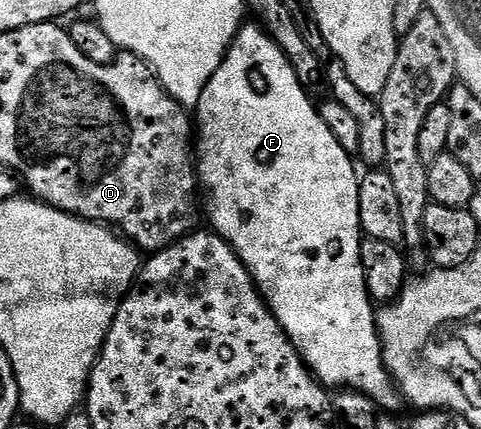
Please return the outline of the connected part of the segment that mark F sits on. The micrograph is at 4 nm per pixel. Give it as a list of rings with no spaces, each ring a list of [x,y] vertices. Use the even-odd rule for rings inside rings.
[[[252,24],[242,25],[241,29],[237,32],[237,37],[234,38],[233,43],[229,45],[229,51],[225,53],[225,59],[219,64],[219,68],[215,72],[215,76],[211,76],[211,80],[207,84],[207,88],[203,88],[203,96],[199,100],[199,104],[195,108],[195,169],[197,172],[197,181],[199,183],[200,193],[205,193],[205,202],[203,198],[203,206],[209,209],[209,222],[215,233],[222,238],[225,242],[229,243],[234,250],[237,251],[239,260],[244,266],[249,269],[249,275],[253,277],[253,281],[257,284],[257,289],[261,291],[261,297],[265,299],[265,303],[269,305],[269,310],[279,320],[279,324],[285,329],[285,334],[293,341],[293,346],[301,353],[301,358],[305,361],[306,366],[313,371],[318,382],[326,388],[348,388],[350,390],[359,390],[362,394],[369,397],[374,404],[376,404],[382,411],[393,412],[397,405],[402,405],[403,398],[399,393],[394,381],[389,376],[389,370],[385,366],[385,358],[381,355],[381,335],[377,333],[377,320],[375,317],[375,303],[369,297],[369,289],[365,283],[363,276],[363,264],[361,263],[361,221],[359,220],[359,170],[353,167],[354,159],[346,152],[345,149],[339,144],[339,140],[335,140],[335,136],[331,136],[331,128],[327,128],[327,124],[323,124],[321,119],[320,109],[308,98],[306,87],[301,86],[296,74],[293,71],[291,63],[288,62],[287,56],[283,51],[278,48],[276,43],[266,34],[265,30],[260,25]]]

